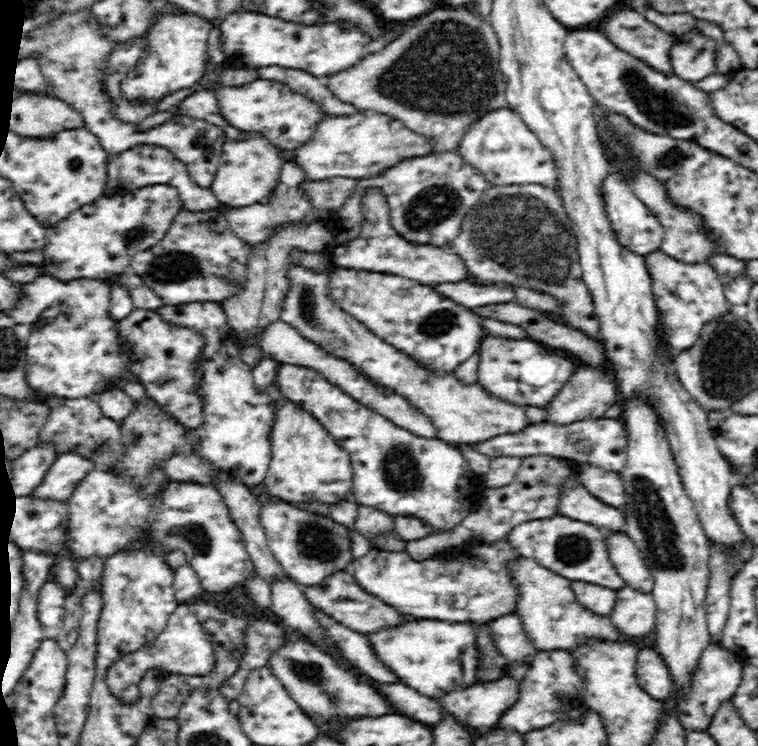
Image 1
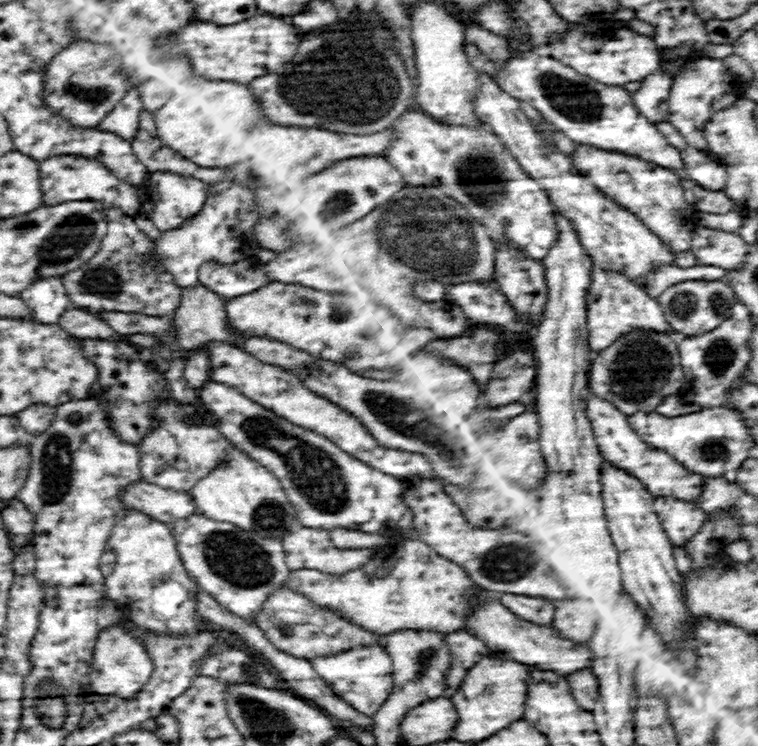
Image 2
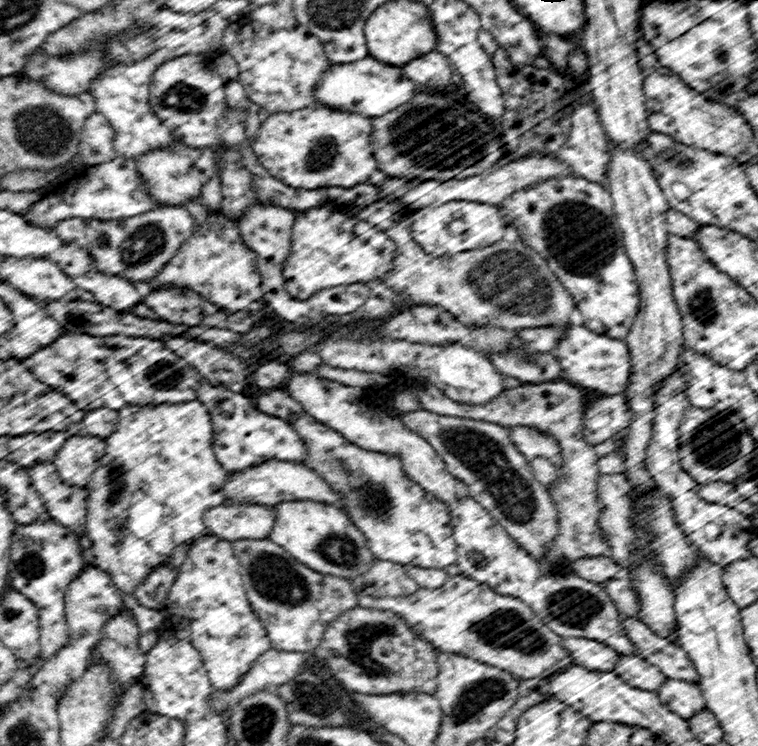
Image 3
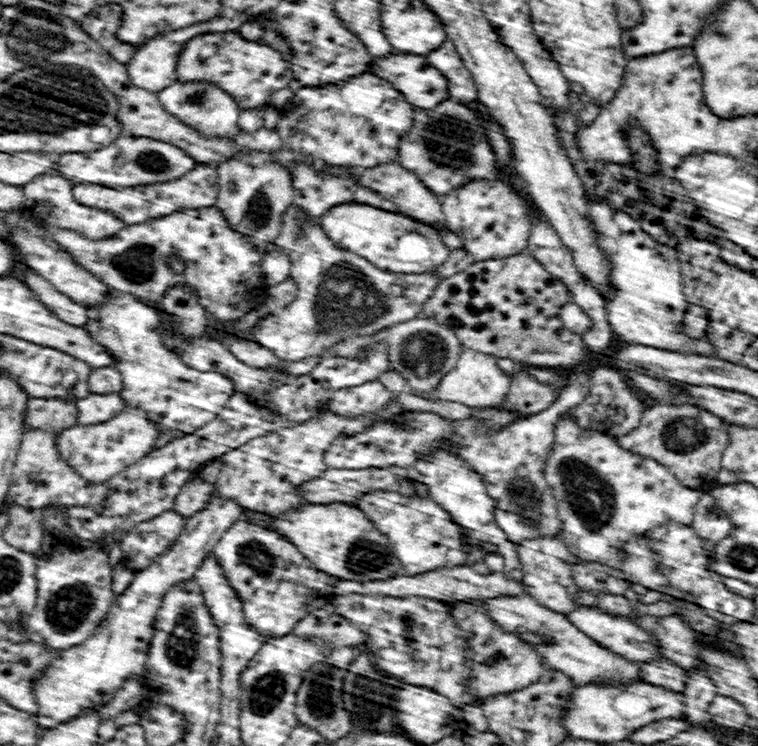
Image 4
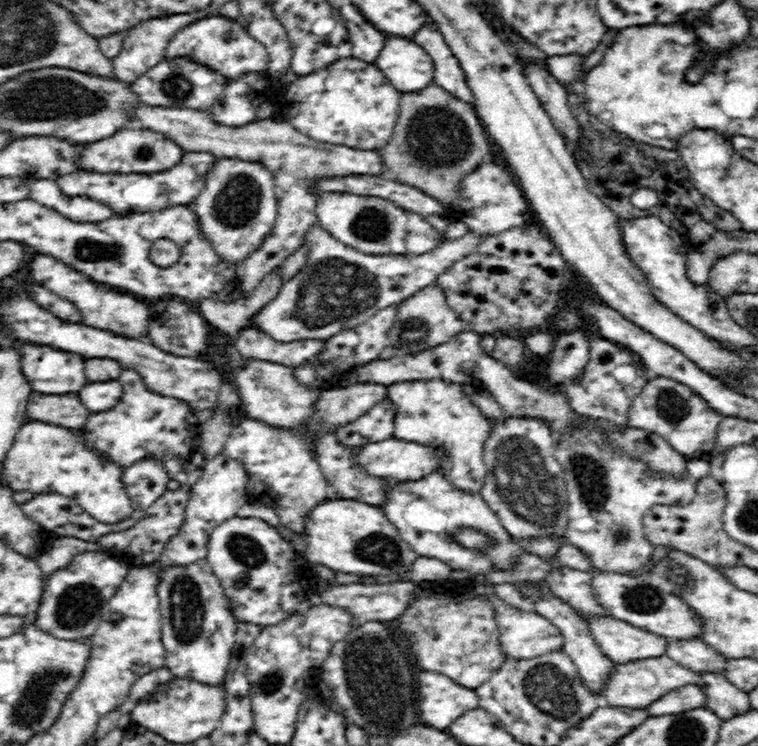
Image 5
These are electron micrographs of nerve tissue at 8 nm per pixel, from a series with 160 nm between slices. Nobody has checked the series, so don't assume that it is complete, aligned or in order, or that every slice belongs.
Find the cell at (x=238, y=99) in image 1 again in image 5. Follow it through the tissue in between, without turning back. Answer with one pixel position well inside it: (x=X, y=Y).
(x=351, y=103)

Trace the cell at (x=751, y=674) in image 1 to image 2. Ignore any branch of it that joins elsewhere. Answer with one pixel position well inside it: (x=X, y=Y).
(x=697, y=734)

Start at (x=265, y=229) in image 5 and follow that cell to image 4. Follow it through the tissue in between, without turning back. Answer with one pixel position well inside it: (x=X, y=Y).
(x=256, y=191)

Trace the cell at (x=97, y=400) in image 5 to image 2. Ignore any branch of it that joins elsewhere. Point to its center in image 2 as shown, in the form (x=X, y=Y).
(x=7, y=468)

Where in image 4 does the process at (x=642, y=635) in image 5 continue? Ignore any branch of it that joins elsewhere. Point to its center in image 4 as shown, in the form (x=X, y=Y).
(x=567, y=650)

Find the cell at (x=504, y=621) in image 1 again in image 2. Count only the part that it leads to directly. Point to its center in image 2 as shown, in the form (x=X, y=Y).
(x=465, y=650)

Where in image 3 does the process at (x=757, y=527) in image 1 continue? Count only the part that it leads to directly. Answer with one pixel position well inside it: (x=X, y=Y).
(x=745, y=581)

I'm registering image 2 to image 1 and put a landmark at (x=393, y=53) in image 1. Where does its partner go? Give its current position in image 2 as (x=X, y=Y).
(x=299, y=59)

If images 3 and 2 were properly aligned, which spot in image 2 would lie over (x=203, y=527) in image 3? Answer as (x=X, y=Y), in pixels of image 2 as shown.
(x=145, y=507)

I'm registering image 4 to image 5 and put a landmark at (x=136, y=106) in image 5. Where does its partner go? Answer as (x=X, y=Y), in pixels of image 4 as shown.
(x=156, y=109)

